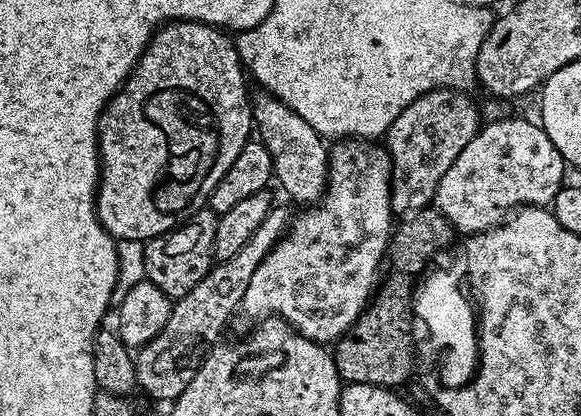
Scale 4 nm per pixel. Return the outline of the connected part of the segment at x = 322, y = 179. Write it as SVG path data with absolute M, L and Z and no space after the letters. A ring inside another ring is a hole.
M260 94L251 101L252 119L258 139L270 150L272 175L275 183L284 187L284 192L300 206L311 206L324 195L328 186L328 149L325 137L319 136L306 122L298 118L290 106L283 104L276 96Z

